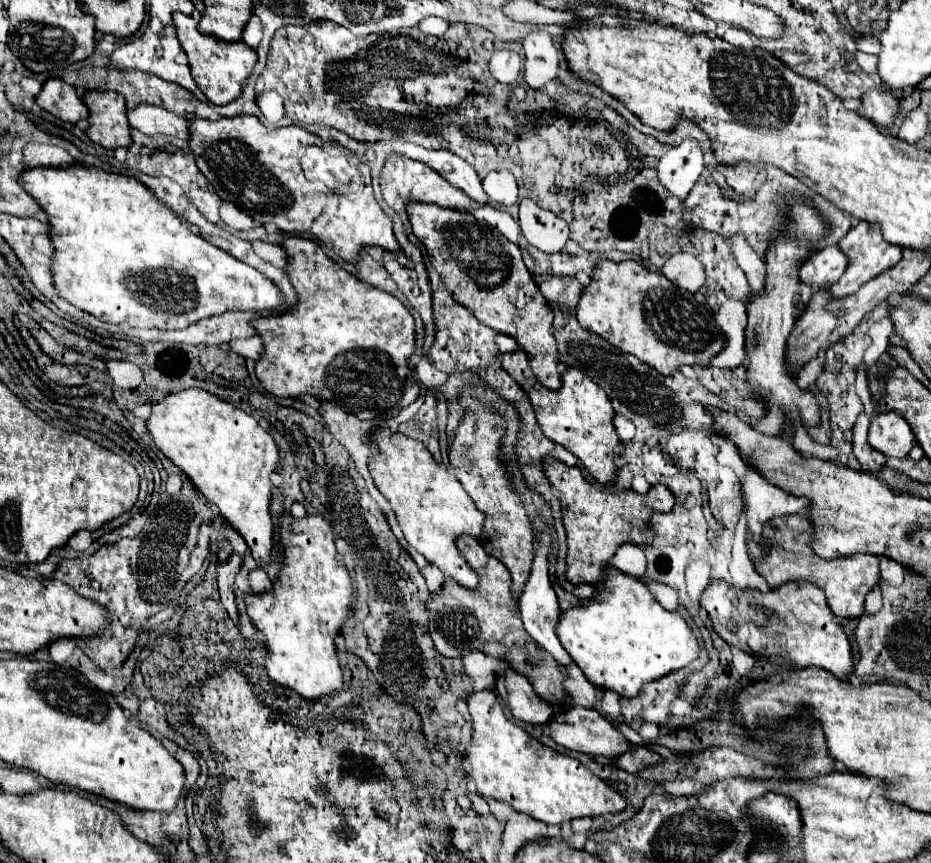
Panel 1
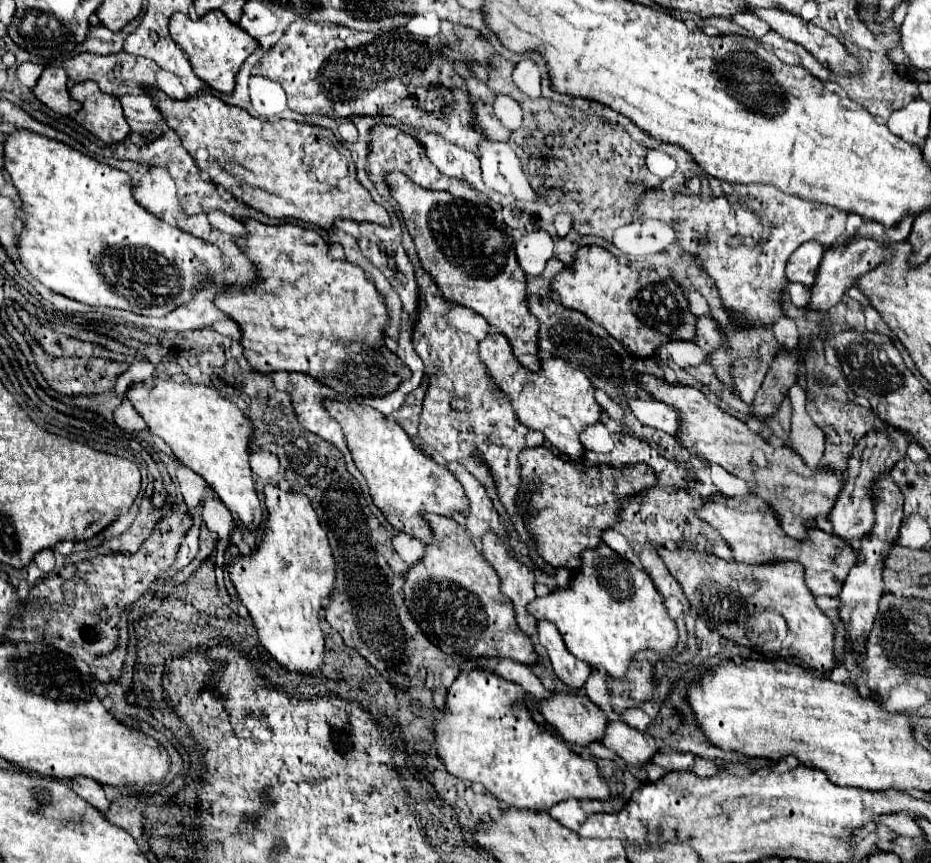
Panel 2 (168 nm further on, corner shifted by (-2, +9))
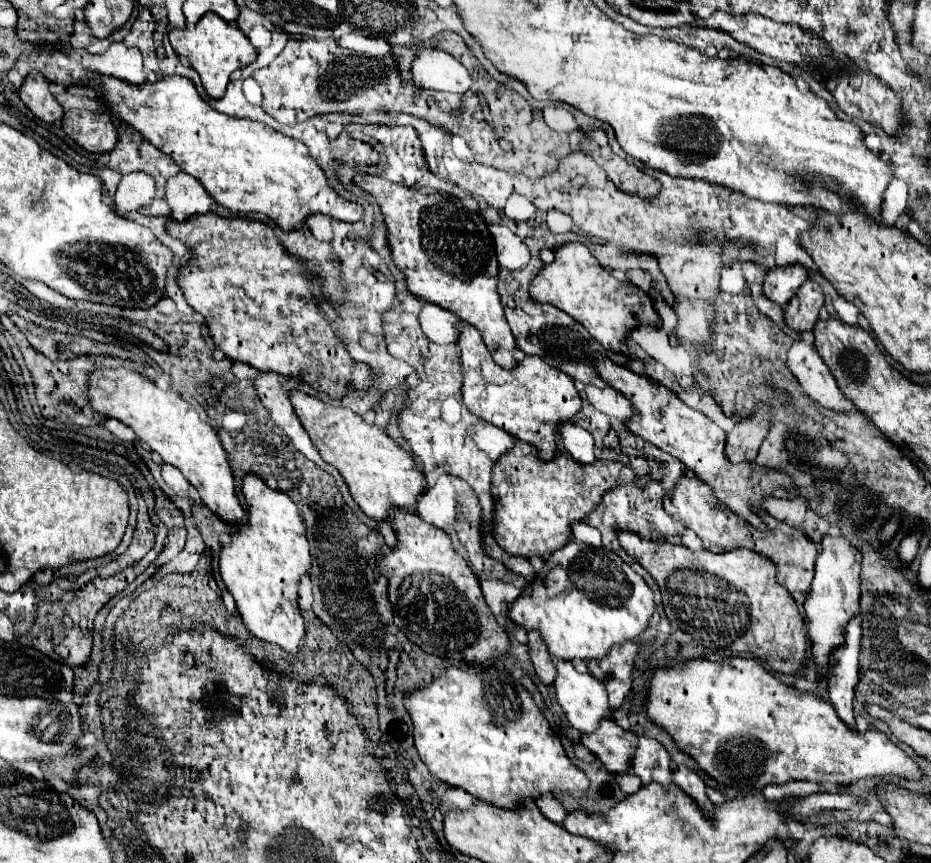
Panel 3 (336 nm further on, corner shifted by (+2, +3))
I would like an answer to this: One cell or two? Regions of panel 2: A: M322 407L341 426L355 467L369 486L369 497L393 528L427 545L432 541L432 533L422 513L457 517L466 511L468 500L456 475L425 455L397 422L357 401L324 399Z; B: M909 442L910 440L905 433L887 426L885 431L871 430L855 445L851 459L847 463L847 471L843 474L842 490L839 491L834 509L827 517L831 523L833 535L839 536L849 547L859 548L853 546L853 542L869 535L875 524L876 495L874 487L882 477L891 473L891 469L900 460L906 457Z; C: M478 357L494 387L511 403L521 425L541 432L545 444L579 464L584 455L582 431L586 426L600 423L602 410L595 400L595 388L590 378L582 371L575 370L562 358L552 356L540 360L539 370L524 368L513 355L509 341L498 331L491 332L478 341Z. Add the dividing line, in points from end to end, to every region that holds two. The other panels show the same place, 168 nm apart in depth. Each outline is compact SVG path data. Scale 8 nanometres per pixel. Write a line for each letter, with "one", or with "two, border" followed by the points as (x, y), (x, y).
A: one
B: one
C: one

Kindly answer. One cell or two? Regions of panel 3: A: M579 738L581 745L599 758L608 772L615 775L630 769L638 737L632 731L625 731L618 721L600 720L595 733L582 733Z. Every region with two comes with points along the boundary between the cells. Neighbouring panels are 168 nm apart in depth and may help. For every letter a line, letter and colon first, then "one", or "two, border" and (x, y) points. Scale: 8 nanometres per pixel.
A: one

